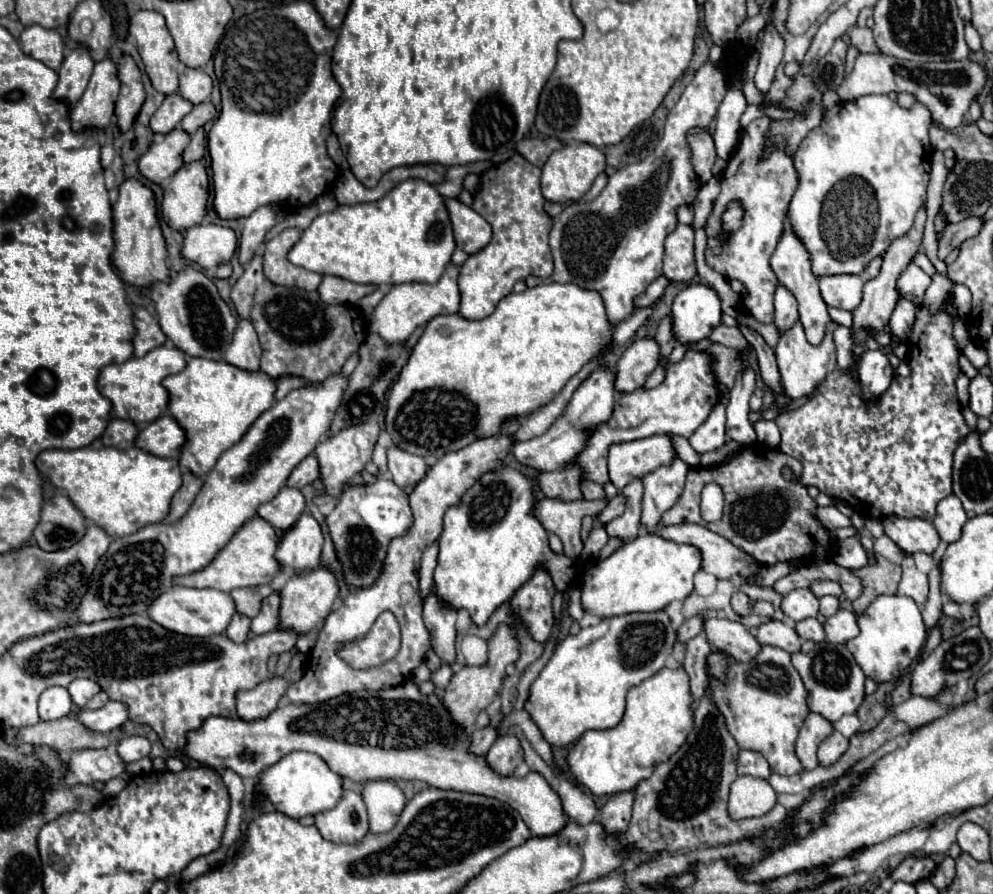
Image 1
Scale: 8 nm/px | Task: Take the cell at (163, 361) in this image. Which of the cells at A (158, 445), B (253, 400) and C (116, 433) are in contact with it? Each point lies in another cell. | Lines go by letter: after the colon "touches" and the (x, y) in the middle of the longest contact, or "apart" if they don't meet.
A: touches (154, 419)
B: touches (167, 389)
C: touches (128, 419)

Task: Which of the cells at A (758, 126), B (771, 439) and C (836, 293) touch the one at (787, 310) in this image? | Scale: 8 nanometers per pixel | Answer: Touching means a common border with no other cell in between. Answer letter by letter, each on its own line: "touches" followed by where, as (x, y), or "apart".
A: touches (773, 302)
B: apart
C: apart

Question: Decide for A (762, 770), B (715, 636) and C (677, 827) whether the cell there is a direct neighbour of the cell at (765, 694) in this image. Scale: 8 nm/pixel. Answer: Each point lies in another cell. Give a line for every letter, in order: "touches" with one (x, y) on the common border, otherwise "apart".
A: touches (761, 755)
B: touches (744, 661)
C: touches (724, 720)

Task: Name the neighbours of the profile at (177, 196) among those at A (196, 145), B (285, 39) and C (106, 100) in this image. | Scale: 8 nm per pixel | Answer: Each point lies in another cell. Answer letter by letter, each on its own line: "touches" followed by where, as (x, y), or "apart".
A: touches (194, 161)
B: touches (211, 184)
C: apart

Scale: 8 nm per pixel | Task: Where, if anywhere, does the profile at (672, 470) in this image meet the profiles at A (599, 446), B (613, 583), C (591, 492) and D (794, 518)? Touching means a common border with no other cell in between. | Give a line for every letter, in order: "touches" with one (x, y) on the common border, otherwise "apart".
A: apart
B: touches (648, 531)
C: apart
D: touches (678, 497)

